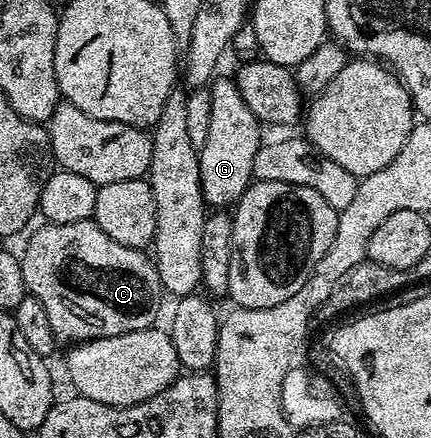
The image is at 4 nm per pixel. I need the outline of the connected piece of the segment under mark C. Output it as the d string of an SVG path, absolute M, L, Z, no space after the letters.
M94 220L81 223L50 223L42 226L27 241L21 252L23 278L27 292L38 299L41 307L49 311L49 327L53 327L60 342L78 343L113 335L125 335L129 331L152 328L159 317L159 296L165 290L155 270L155 262L144 250L125 247L109 239Z

